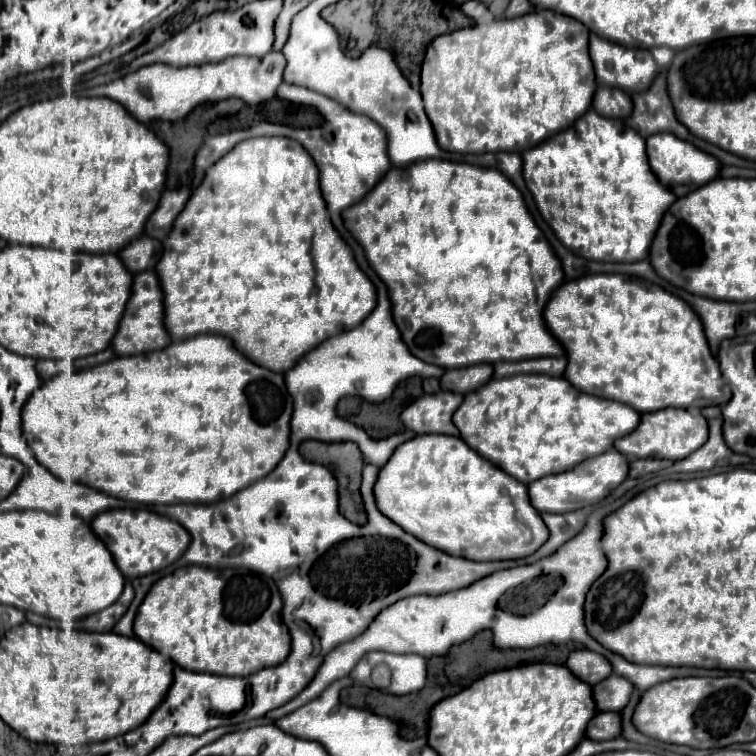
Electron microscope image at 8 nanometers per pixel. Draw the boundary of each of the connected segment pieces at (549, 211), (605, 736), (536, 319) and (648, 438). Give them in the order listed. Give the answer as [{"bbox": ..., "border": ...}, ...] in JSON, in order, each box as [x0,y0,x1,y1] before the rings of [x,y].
[{"bbox":[522,110,676,262],"border":[[[588,110],[570,128],[550,136],[542,146],[526,150],[522,154],[522,174],[542,218],[550,224],[556,238],[570,252],[598,262],[646,260],[650,234],[654,234],[654,226],[658,226],[658,218],[662,218],[666,206],[676,198],[654,178],[654,174],[650,174],[644,140],[638,138],[638,134],[634,134],[634,130],[630,130],[622,120],[602,118],[594,110]]]},{"bbox":[586,712,620,742],"border":[[[598,712],[586,728],[586,738],[596,740],[596,742],[618,738],[618,736],[620,736],[620,714],[618,712],[614,712],[614,714]]]},{"bbox":[342,158,564,370],"border":[[[436,158],[416,162],[406,168],[390,168],[386,172],[386,176],[378,182],[378,186],[374,186],[374,190],[370,190],[370,194],[366,194],[366,198],[362,198],[362,202],[358,202],[342,212],[342,220],[344,220],[346,230],[358,240],[358,244],[362,244],[370,268],[382,278],[386,288],[390,286],[388,296],[392,302],[394,324],[402,332],[402,340],[406,342],[406,346],[410,348],[410,352],[416,358],[448,370],[448,368],[482,364],[482,362],[494,364],[500,360],[564,356],[562,346],[548,332],[544,318],[542,318],[542,310],[550,298],[550,292],[554,292],[564,282],[562,266],[560,266],[556,254],[550,250],[550,246],[548,246],[544,234],[540,232],[540,228],[536,226],[534,218],[530,216],[530,212],[522,200],[522,194],[514,188],[514,184],[500,170],[480,168],[480,166],[472,166],[472,164],[456,164],[456,162],[436,160]]]},{"bbox":[614,408,708,460],"border":[[[666,408],[658,412],[648,412],[640,416],[640,424],[626,436],[618,438],[614,442],[614,448],[624,456],[634,458],[668,458],[668,460],[680,460],[692,454],[706,442],[708,424],[702,414],[688,408]]]}]

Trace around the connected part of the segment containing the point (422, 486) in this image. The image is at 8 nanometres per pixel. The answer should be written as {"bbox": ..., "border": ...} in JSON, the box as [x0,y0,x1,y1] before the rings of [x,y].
{"bbox":[374,434,546,560],"border":[[[424,434],[400,444],[378,472],[374,498],[378,510],[402,530],[428,546],[434,546],[446,554],[458,554],[460,558],[516,560],[530,556],[534,550],[538,550],[538,546],[542,546],[542,542],[546,542],[546,524],[530,506],[526,486],[498,470],[494,464],[482,460],[480,454],[476,454],[458,436]]]}

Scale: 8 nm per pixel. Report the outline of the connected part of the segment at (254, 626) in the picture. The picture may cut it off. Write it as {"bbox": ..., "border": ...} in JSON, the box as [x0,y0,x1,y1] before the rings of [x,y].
{"bbox":[134,566,290,676],"border":[[[184,566],[156,580],[146,594],[134,618],[134,634],[166,654],[178,666],[192,672],[208,672],[222,676],[250,676],[262,668],[282,664],[290,652],[290,634],[280,616],[282,598],[274,580],[250,570],[214,570],[202,566]]]}

